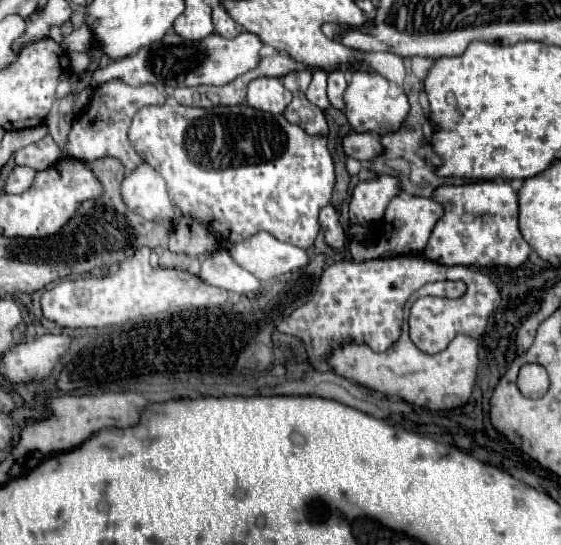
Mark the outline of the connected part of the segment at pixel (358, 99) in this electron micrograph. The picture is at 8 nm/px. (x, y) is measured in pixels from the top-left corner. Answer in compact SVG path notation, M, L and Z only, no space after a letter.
M354 69L352 71L350 83L344 91L344 103L346 103L344 113L346 113L352 129L358 133L368 133L368 131L374 131L378 135L390 133L392 129L400 127L400 123L404 121L404 117L410 111L406 93L392 95L390 93L390 81L386 77L382 77L380 73L370 71L370 69Z

